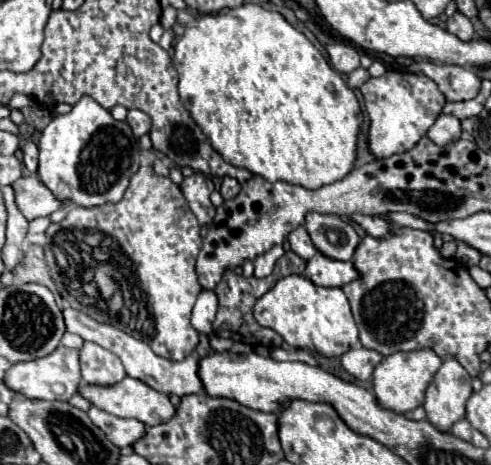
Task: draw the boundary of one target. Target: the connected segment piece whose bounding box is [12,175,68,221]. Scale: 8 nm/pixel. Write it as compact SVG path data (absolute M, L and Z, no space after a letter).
M36 175L22 177L12 187L16 189L16 203L28 221L34 221L36 217L48 217L50 213L68 205L66 201L56 199Z

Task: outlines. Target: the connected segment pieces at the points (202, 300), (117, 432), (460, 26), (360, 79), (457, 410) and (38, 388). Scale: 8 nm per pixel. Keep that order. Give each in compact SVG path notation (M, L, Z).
M202 291L196 305L194 305L192 319L190 319L192 327L198 333L204 333L204 335L212 333L212 321L216 317L216 307L218 307L216 293L214 291Z
M90 407L88 409L88 417L92 419L92 423L96 427L100 427L108 441L114 443L116 447L126 447L132 445L136 439L140 439L144 435L144 423L136 421L136 419L122 419L116 415L110 415L102 409Z
M456 11L450 19L448 19L448 31L454 33L456 37L460 37L462 41L470 41L474 37L474 29L472 23L466 15L462 15L460 11Z
M358 67L358 69L354 69L354 71L348 75L348 85L354 89L354 87L360 87L366 79L370 79L368 71L362 69L362 67Z
M446 357L434 381L426 389L426 417L438 431L450 431L450 427L464 419L466 401L472 395L472 379L466 369L454 359Z
M58 347L48 357L14 363L4 373L4 385L14 391L16 395L22 395L26 399L46 399L46 401L68 401L80 387L80 365L78 365L78 351L68 347Z

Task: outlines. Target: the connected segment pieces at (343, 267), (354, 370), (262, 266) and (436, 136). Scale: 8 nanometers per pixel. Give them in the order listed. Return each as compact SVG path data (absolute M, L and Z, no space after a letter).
M316 253L308 265L304 275L322 287L344 287L356 279L360 279L358 269L348 261L334 261L330 257L324 257L322 253Z
M356 345L352 347L350 351L346 351L340 361L342 361L342 367L352 373L358 381L368 381L376 369L376 365L384 359L382 353L374 351L374 349L366 349L362 345Z
M274 245L270 251L256 257L256 277L268 277L276 265L276 261L284 255L284 249L280 245Z
M440 113L438 119L434 121L434 125L428 129L428 137L436 143L436 145L448 145L456 139L460 139L460 121L454 115L446 115Z

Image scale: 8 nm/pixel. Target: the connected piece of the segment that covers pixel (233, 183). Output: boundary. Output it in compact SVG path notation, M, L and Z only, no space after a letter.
M224 177L222 187L220 187L222 197L224 197L224 199L232 199L232 197L238 195L238 191L240 191L240 183L238 183L236 179L232 179L232 177Z

